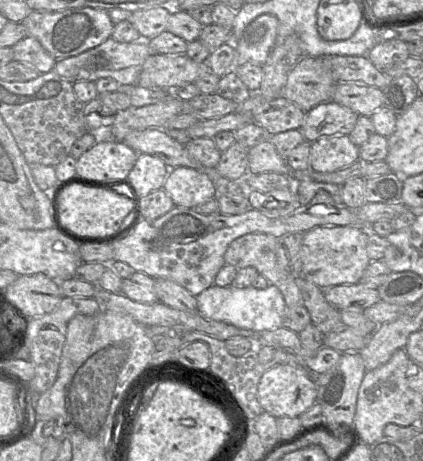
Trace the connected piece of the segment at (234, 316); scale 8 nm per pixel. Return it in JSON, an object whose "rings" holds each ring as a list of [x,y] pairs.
{"rings":[[[212,285],[196,296],[197,311],[207,319],[225,322],[253,331],[274,330],[284,325],[286,304],[283,294],[275,285],[265,289],[249,286],[242,289]]]}

